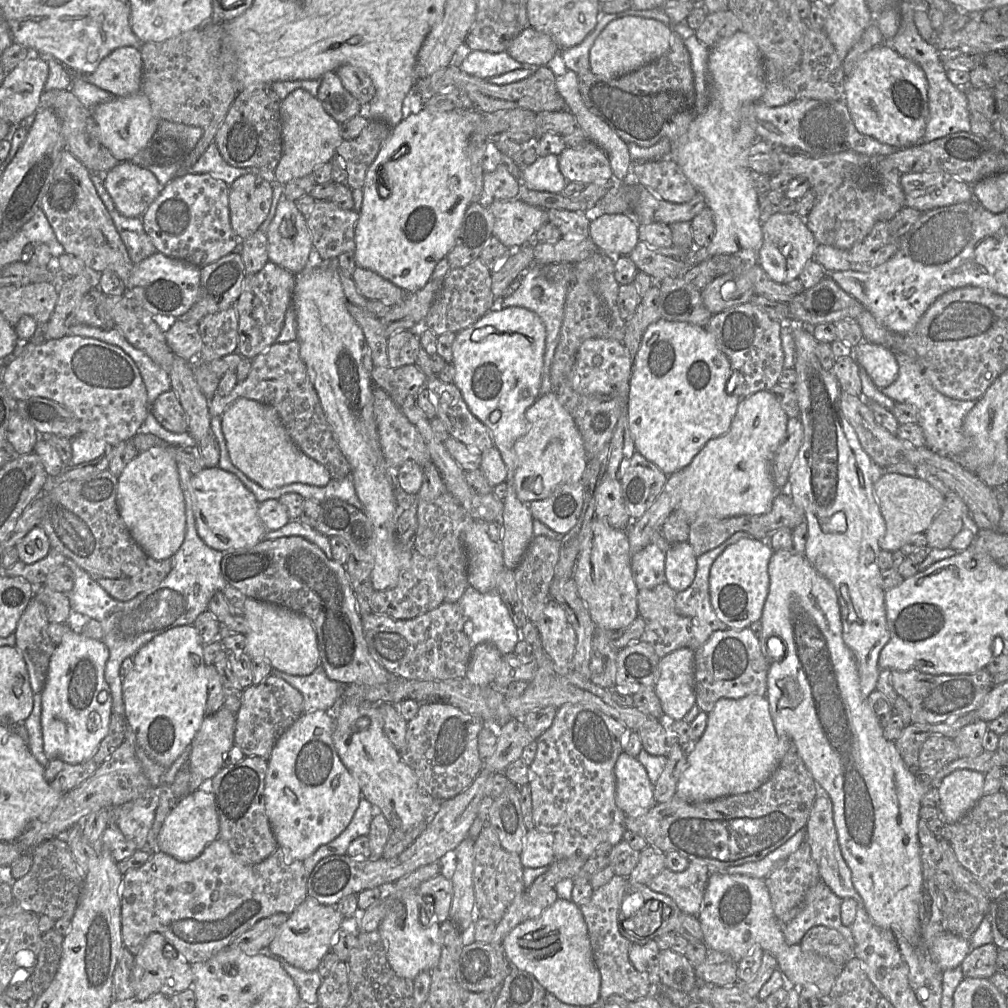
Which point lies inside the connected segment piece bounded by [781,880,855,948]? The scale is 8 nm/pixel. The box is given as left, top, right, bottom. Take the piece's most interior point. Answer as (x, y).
(821, 907)

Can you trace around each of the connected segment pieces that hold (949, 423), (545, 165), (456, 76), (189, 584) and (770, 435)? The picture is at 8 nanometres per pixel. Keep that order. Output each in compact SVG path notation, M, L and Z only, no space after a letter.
M897 357L899 375L890 386L879 389L866 373L859 367L862 382L862 397L866 401L873 401L882 407L892 410L895 402L914 405L919 412L918 425L922 428L926 445L933 452L956 459L970 447L970 439L963 432L963 421L977 401L962 401L949 398L938 392L925 378L921 366L908 357Z
M549 154L538 156L530 165L519 162L525 187L529 190L561 193L569 181L560 172L558 160L558 155Z
M450 65L437 70L436 72L434 72L432 75L430 75L425 79L417 80L413 87L413 92L419 93L422 98L430 98L433 95L438 94L438 92L441 89L444 89L446 87L456 87L467 94L467 96L471 99L474 106L478 110L483 111L485 113L493 113L499 110L512 110L517 108L531 110L536 113L543 112L543 111L547 111L547 112L562 111L566 109L566 103L556 89L556 85L555 85L556 76L549 67L529 66L529 68L524 68L524 69L533 69L534 73L528 78L518 82L514 82L508 85L495 85L490 83L488 80L484 80L475 76L469 75L461 71L458 67Z
M178 464L178 474L180 487L185 502L186 530L182 545L171 558L173 566L168 576L158 585L138 594L128 601L119 601L112 598L97 582L95 582L89 574L79 567L74 561L67 559L65 564L73 573L74 586L67 594L74 615L83 619L97 620L103 629L103 638L101 641L109 650L109 657L106 662L104 677L109 685L112 696L112 712L125 716L124 702L122 696L122 679L120 675L120 667L124 659L132 658L134 654L155 636L177 626L193 625L199 614L207 611L208 603L211 597L218 591L223 591L228 585L221 573L222 552L214 550L207 546L198 536L195 518L192 510L192 500L189 491L191 472L184 464Z
M759 391L741 400L729 431L709 440L690 465L682 470L682 496L678 508L690 520L697 516L728 518L739 515L761 516L770 512L774 499L782 493L774 484L770 465L773 454L786 434L787 423L787 414L770 391Z

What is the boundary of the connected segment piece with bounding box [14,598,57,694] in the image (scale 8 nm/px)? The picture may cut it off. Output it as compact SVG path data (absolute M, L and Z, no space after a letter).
M35 598L21 615L16 630L16 647L26 663L32 692L41 693L55 645L48 635L49 620L46 607Z

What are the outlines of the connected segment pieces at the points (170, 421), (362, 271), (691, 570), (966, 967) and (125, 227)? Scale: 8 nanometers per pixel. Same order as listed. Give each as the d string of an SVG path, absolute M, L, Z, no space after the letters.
M173 390L163 392L150 406L150 412L157 422L173 433L188 431L187 416Z
M356 267L352 279L360 294L367 300L381 300L388 305L399 304L406 292L379 274L362 267Z
M688 542L671 544L665 553L665 575L667 583L676 592L686 590L694 581L697 557Z
M994 943L972 949L961 964L963 976L989 979L996 973L998 950L999 948Z
M90 173L90 180L103 202L133 264L137 264L156 253L155 246L144 231L141 218L127 218L117 211L113 200L104 187L103 175Z

